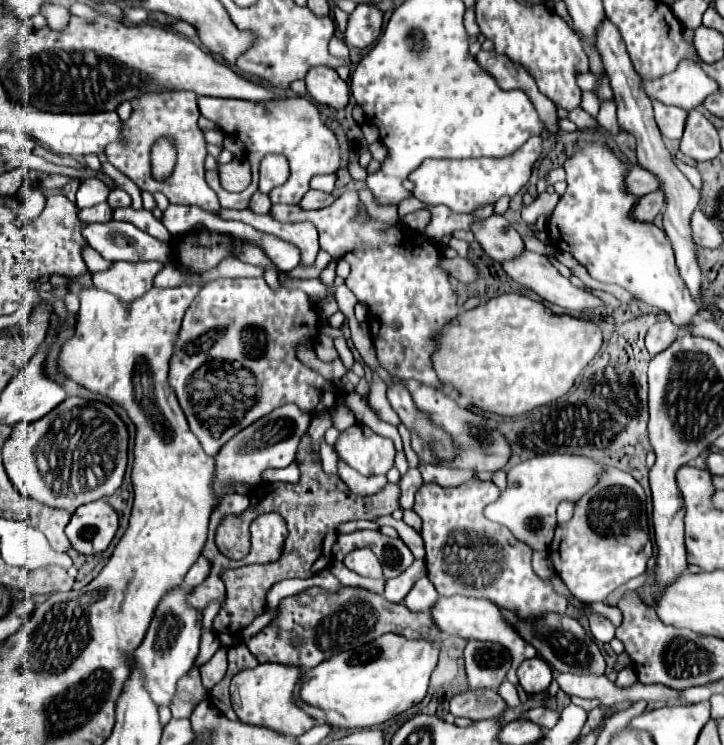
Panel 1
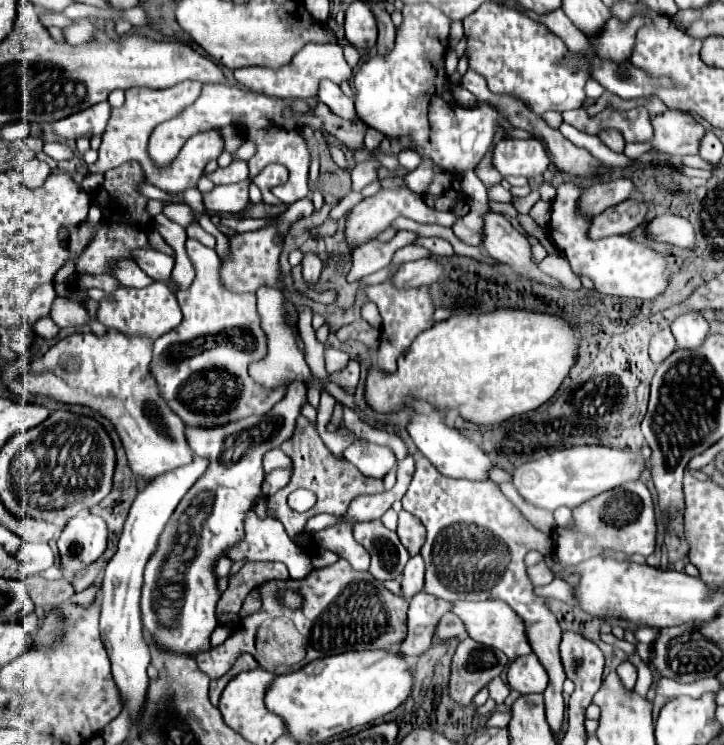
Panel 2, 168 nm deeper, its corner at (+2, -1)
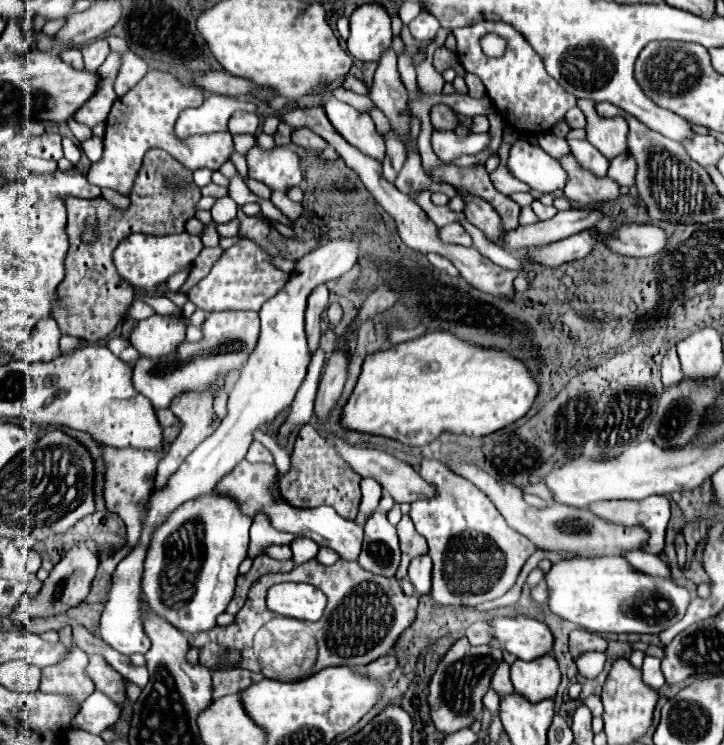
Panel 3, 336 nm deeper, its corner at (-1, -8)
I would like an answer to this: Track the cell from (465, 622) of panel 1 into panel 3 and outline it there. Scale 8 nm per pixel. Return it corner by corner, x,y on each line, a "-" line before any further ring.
494,616
490,626
498,646
520,660
534,660
552,650
552,632
538,620
526,616

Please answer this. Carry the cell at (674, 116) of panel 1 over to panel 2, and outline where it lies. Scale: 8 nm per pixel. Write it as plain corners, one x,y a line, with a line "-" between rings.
667,111
663,115
653,117
653,127
655,127
653,141
626,143
623,153
629,159
637,159
651,149
669,153
675,157
695,155
695,153
699,153
701,135
705,135
705,131
707,131
691,115
683,115
677,111

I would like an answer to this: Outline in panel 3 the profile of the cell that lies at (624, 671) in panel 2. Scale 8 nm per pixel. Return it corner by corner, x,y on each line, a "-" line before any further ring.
646,656
644,658
644,666
642,666
642,680
652,686
654,690
660,690
664,686
664,676
661,671
661,660
654,656

